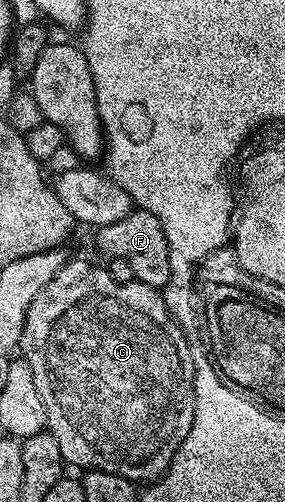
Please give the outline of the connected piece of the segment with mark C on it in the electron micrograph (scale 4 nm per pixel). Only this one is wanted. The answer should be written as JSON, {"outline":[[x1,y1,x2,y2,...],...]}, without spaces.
{"outline":[[70,259,57,271,55,278,51,278,51,282,47,282,47,286,39,290,35,302,31,302,21,331,19,352,35,374,35,390,39,390,39,398,43,398,43,406,47,410,49,419,47,430,53,435,55,442,59,442,59,450,63,454,66,465,74,464,75,467,81,468,80,470,115,474,134,482,140,480,152,482,164,476,183,438,187,438,191,430,191,422,195,418,197,407,193,389,195,366,191,358,191,346,173,315,167,310,164,295,158,289,140,284,135,279,129,284,117,284,115,278,111,278,111,274,104,267,96,268,85,260]]}

